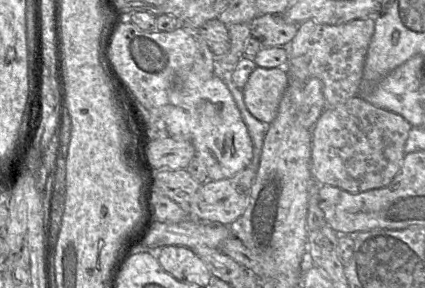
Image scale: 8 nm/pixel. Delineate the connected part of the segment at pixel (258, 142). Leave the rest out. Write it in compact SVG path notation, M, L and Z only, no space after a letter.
M231 78L223 79L226 86L230 89L234 101L237 105L238 110L241 113L241 117L247 127L248 133L252 140L253 144L253 157L249 168L253 169L257 172L259 168L259 162L261 157L261 151L264 143L265 133L267 125L256 119L247 109L244 98L243 92L241 89L237 88L234 83L232 82Z

